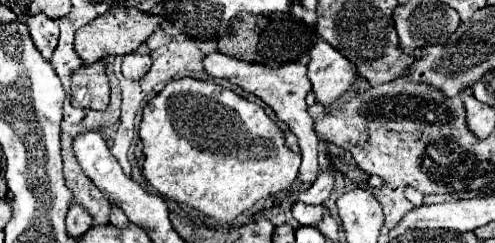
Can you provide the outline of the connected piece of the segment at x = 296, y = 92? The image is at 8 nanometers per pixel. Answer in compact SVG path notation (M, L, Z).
M214 51L212 55L204 57L202 61L204 71L212 77L220 77L220 79L228 79L230 83L242 87L246 93L252 93L256 97L260 97L266 105L270 105L276 113L276 117L284 123L288 123L290 131L298 137L298 145L300 145L300 155L302 155L302 165L298 171L298 179L300 183L314 183L318 177L318 135L314 131L314 121L308 115L308 105L306 105L306 95L312 91L310 79L306 75L306 65L304 63L284 63L276 69L260 65L260 63L246 63L246 61L238 61L234 57L228 57L224 53Z

